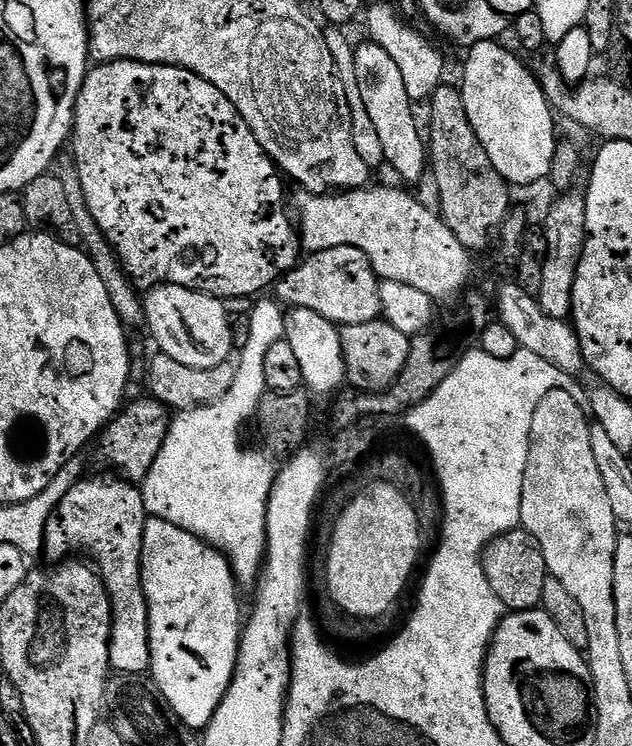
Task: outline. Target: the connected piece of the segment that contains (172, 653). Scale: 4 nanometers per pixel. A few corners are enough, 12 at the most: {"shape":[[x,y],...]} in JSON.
{"shape":[[145,519],[150,680],[203,730],[236,669],[232,565]]}

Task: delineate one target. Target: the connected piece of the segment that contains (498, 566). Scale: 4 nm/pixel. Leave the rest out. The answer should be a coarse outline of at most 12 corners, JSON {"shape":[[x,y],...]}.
{"shape":[[529,532],[496,536],[483,561],[505,609],[539,605],[550,577]]}

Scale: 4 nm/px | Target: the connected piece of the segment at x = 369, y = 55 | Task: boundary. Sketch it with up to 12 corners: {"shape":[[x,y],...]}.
{"shape":[[371,40],[353,83],[384,161],[418,181],[428,151],[394,58]]}

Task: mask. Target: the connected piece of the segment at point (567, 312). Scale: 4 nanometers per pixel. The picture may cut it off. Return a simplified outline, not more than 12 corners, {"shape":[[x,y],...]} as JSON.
{"shape":[[568,190],[544,216],[538,297],[568,320],[586,238],[583,191]]}

